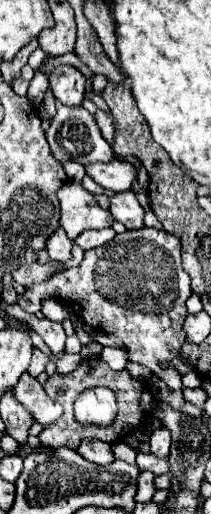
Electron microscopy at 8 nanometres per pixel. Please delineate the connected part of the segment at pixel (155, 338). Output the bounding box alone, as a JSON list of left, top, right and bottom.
[19,228,191,370]

